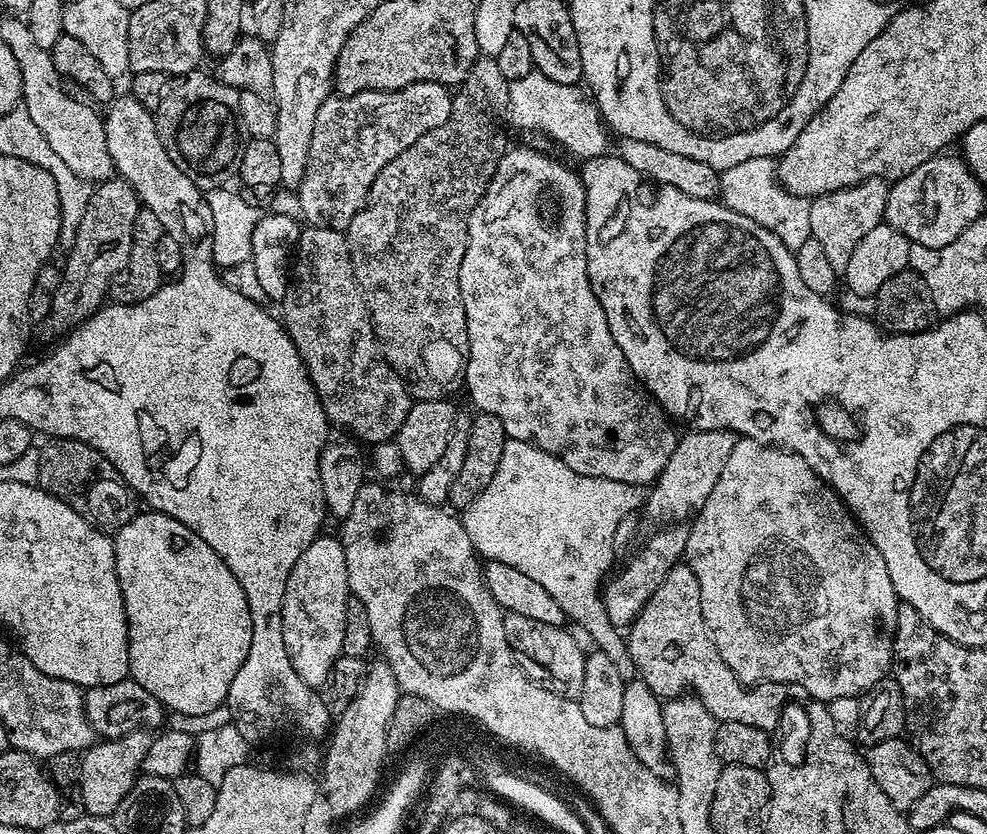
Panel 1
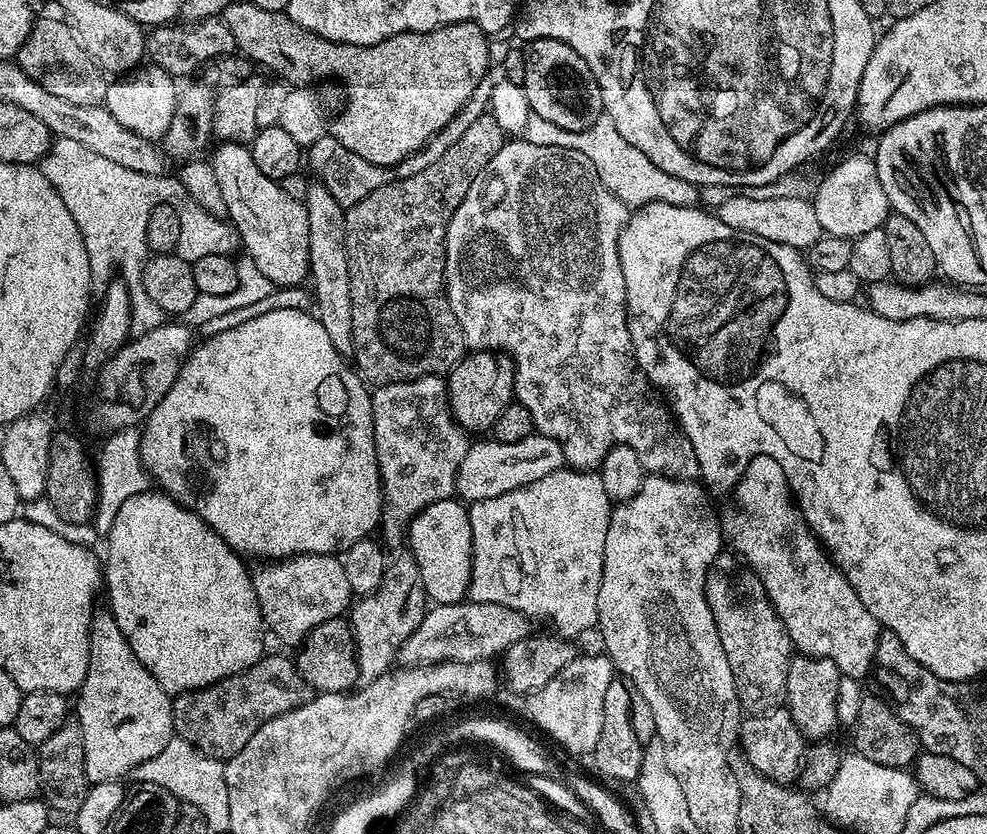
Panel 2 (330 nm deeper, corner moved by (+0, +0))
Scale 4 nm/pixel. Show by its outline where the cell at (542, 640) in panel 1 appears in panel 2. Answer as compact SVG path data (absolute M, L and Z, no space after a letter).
M577 654L546 686L542 686L537 692L527 693L524 708L528 711L528 716L549 736L552 740L557 740L568 752L573 752L576 756L584 756L595 753L598 742L602 738L602 706L606 706L606 690L610 687L610 682L614 678L612 661L607 655L584 656Z

